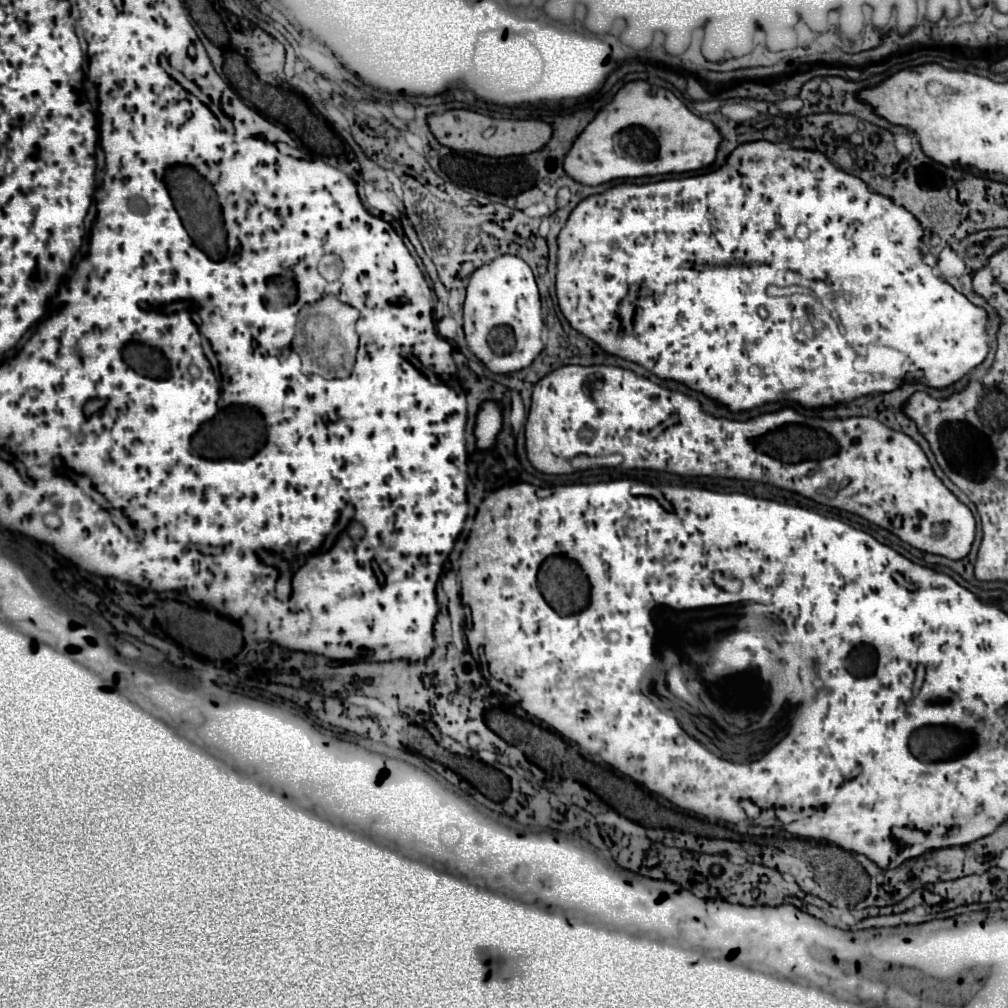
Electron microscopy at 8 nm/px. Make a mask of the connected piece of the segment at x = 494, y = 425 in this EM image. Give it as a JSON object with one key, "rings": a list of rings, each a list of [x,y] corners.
{"rings":[[[484,402],[478,420],[476,420],[476,440],[478,448],[488,450],[496,442],[496,434],[502,426],[502,416],[500,416],[500,406],[496,402]]]}

